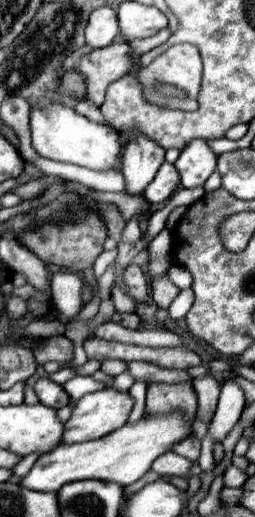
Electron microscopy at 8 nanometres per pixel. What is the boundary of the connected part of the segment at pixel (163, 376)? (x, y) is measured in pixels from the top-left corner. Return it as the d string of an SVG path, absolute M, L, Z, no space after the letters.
M130 362L128 370L136 380L144 380L144 382L178 384L178 382L192 380L184 370L162 368L162 366L150 364L150 362Z

